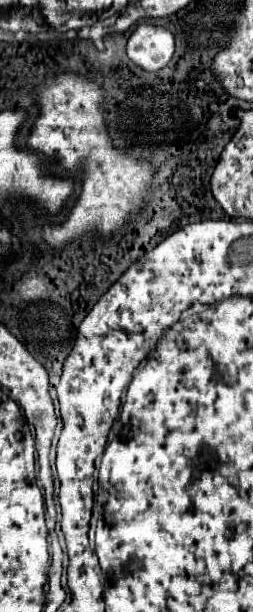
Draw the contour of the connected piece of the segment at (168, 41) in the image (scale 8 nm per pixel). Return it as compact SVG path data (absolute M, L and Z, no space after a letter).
M145 21L135 27L127 41L129 59L145 71L163 69L171 61L173 49L173 35L165 27L155 27Z

